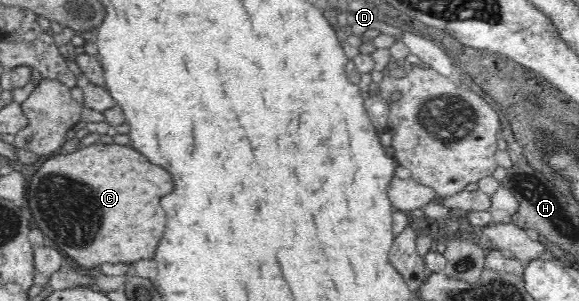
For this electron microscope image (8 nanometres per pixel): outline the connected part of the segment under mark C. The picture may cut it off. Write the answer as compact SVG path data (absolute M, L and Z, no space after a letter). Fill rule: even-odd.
M91 144L91 146L81 146L75 152L61 154L60 152L54 152L49 155L49 158L41 164L40 168L31 178L29 178L29 184L26 185L24 191L25 200L23 201L31 209L32 220L34 220L36 226L44 234L48 243L51 243L55 248L59 248L59 251L65 256L66 259L73 262L73 258L83 264L83 266L91 266L91 264L108 263L130 263L132 264L139 258L152 258L153 252L155 252L155 246L159 242L159 236L163 232L163 226L165 226L165 212L159 204L159 192L163 196L163 192L171 192L171 176L161 170L159 166L147 162L147 158L143 156L139 151L136 151L132 146L120 146L119 144Z

